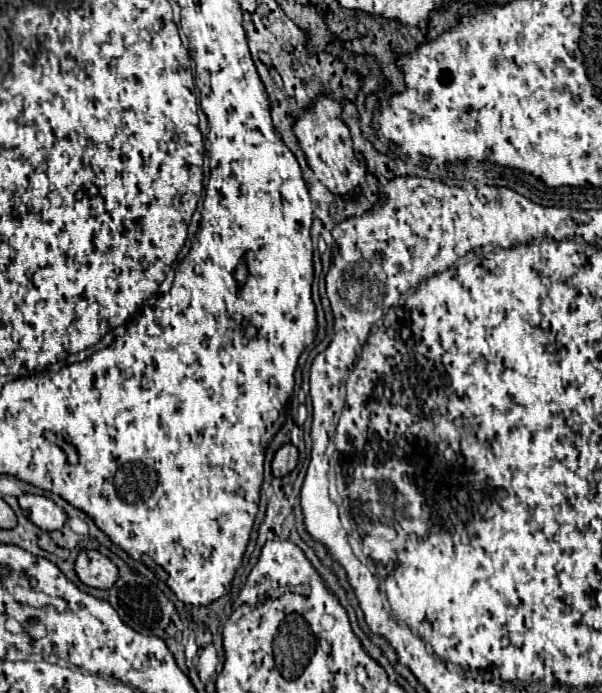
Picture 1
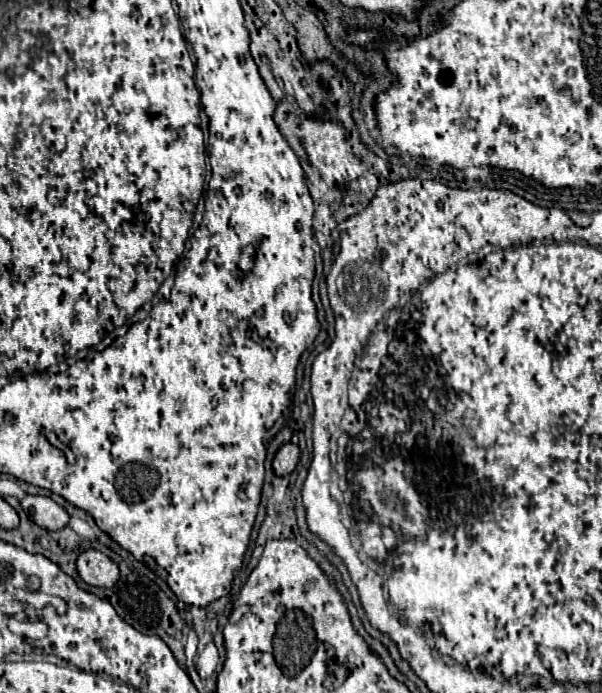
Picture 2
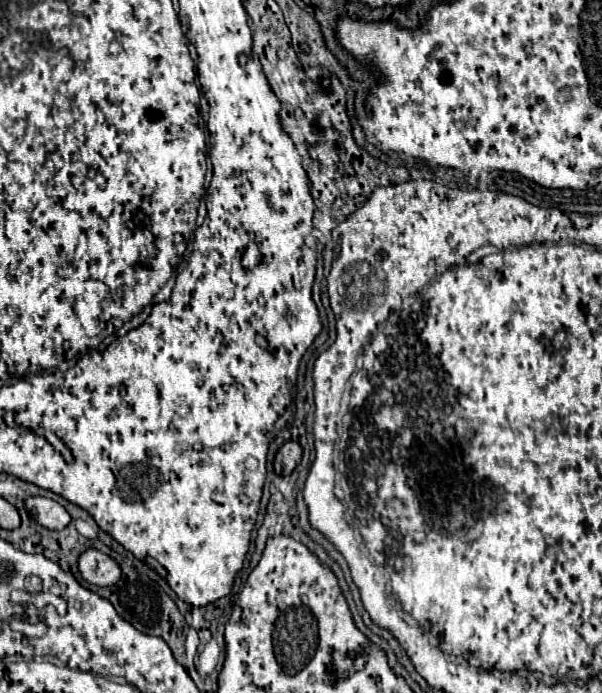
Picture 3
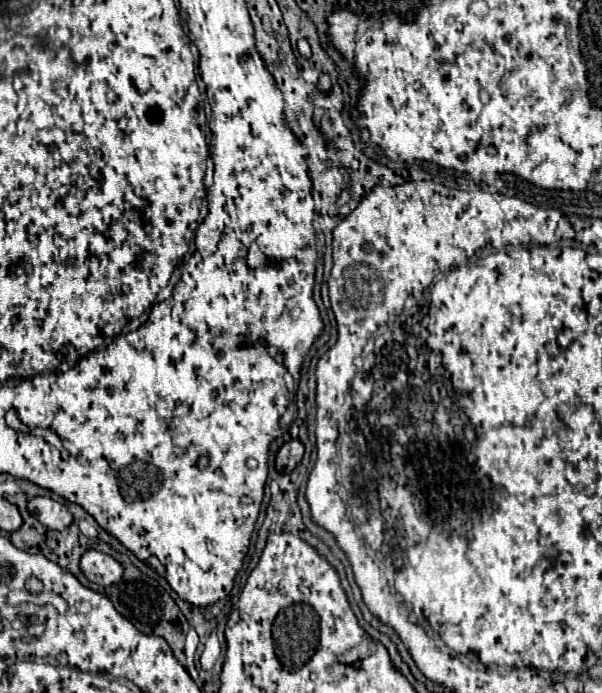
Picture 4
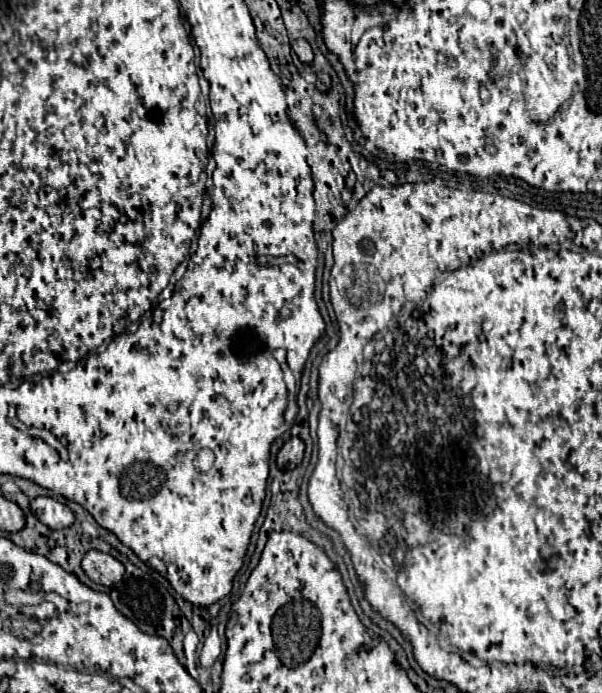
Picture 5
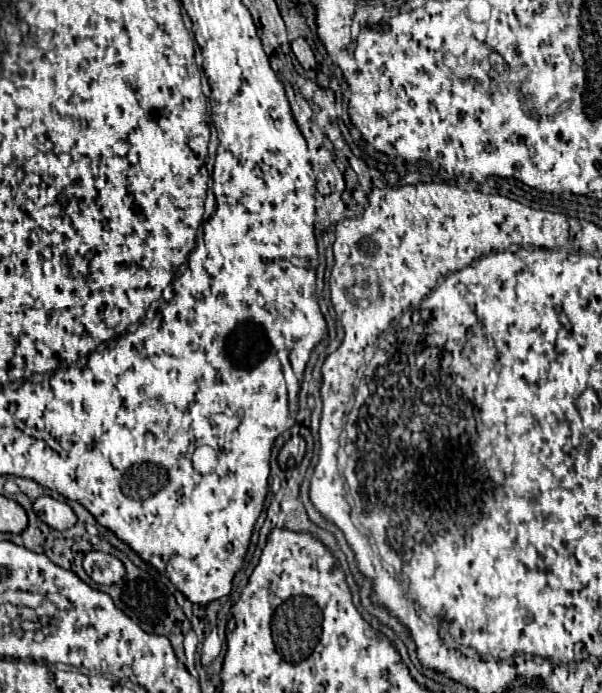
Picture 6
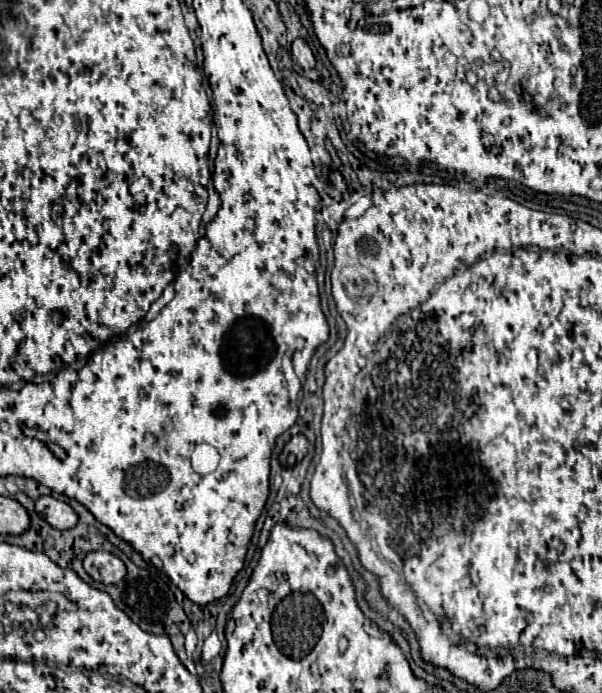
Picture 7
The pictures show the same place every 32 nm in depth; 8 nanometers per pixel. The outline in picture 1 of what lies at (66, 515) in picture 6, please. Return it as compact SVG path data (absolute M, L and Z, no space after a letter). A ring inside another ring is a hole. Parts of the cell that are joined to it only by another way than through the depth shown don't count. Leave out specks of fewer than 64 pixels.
M24 494L18 498L22 512L40 528L44 530L60 530L68 516L62 508L58 508L50 498L46 496L34 496L34 494Z

